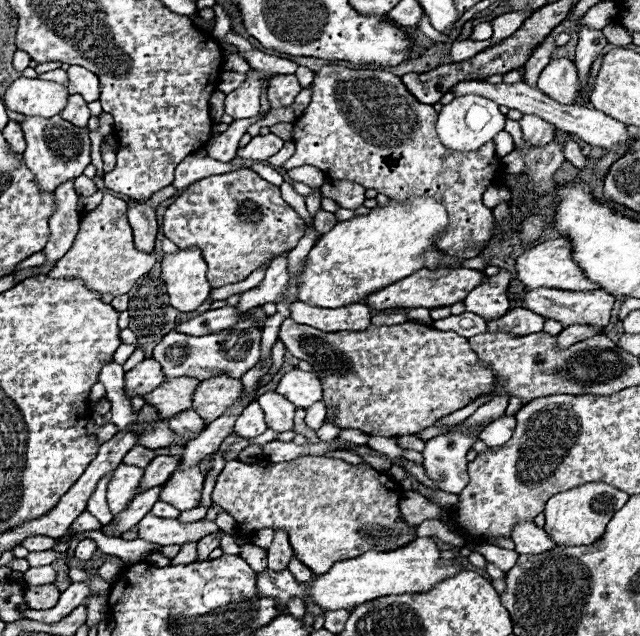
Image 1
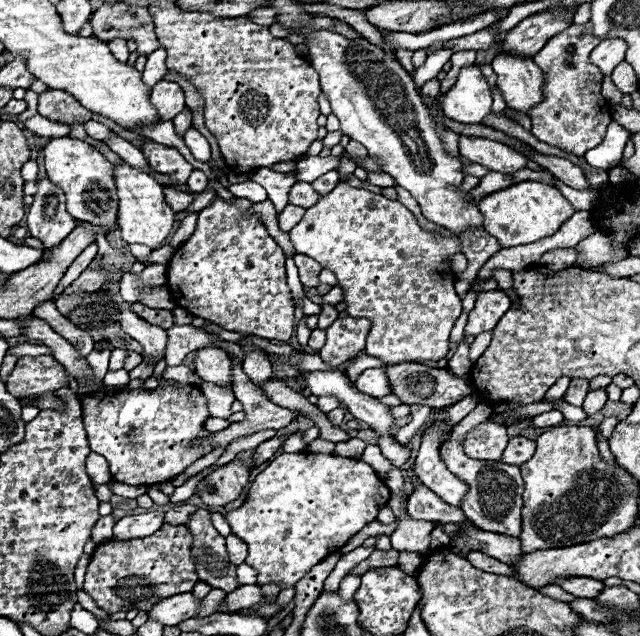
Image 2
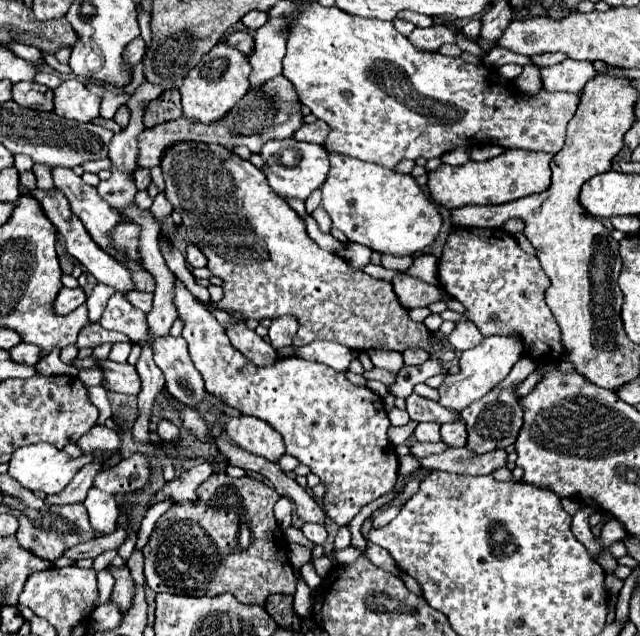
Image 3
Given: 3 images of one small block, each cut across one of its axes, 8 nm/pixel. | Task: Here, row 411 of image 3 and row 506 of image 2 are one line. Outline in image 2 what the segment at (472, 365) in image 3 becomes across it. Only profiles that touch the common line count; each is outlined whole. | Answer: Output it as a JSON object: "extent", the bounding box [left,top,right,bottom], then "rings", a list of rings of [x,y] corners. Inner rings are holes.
{"extent":[416,422,468,508],"rings":[[[442,422],[429,429],[422,438],[418,456],[416,456],[416,474],[432,492],[436,492],[446,504],[462,508],[464,496],[468,494],[468,484],[454,476],[438,458],[439,438],[445,432],[447,424]]]}

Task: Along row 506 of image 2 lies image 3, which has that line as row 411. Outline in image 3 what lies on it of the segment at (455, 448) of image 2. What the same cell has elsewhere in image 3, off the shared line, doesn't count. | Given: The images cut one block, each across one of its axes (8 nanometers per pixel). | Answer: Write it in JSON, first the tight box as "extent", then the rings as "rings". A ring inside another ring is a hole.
{"extent":[462,356,536,454],"rings":[[[530,356],[520,358],[512,372],[502,380],[502,384],[498,384],[492,392],[488,392],[486,396],[482,396],[480,400],[472,402],[468,408],[462,410],[462,420],[468,428],[468,444],[466,448],[474,450],[476,454],[486,454],[498,448],[506,448],[510,444],[516,442],[518,432],[522,428],[522,408],[518,404],[518,396],[514,394],[514,386],[518,386],[522,380],[528,378],[528,374],[532,374],[536,370],[536,360]]]}

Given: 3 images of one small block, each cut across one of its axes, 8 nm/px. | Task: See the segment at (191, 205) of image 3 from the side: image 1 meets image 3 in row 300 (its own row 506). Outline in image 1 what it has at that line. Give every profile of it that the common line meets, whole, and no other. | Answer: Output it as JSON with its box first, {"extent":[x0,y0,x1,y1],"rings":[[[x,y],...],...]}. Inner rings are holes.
{"extent":[212,456,416,576],"rings":[[[298,456],[290,462],[278,464],[268,462],[266,458],[254,464],[230,460],[216,480],[212,504],[224,508],[230,516],[236,518],[238,532],[242,536],[250,536],[262,528],[286,530],[296,558],[300,558],[316,576],[322,576],[332,568],[334,562],[356,558],[368,550],[398,550],[416,538],[416,526],[408,526],[398,508],[402,488],[388,474],[384,474],[384,484],[378,478],[380,472],[368,464],[348,464],[344,460],[322,456]]]}

